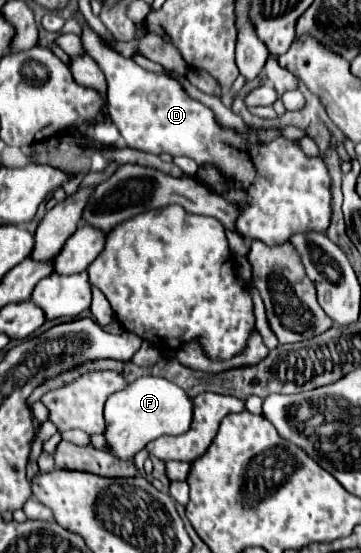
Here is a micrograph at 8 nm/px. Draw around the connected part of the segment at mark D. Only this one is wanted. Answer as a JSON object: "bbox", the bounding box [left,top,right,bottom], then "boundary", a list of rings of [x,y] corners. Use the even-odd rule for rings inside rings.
{"bbox":[78,16,330,244],"boundary":[[[82,16],[78,20],[82,24],[84,50],[106,76],[108,114],[126,146],[150,154],[190,156],[198,166],[214,164],[226,178],[234,178],[234,190],[224,194],[224,198],[242,204],[236,228],[248,240],[258,238],[264,244],[282,244],[294,232],[326,230],[330,222],[330,176],[320,158],[304,156],[298,146],[284,138],[270,144],[248,144],[236,132],[218,126],[212,110],[190,98],[178,82],[142,70],[134,60],[102,44]]]}

